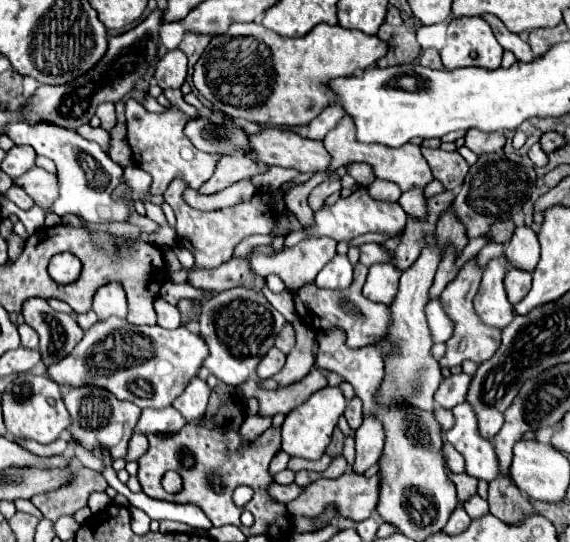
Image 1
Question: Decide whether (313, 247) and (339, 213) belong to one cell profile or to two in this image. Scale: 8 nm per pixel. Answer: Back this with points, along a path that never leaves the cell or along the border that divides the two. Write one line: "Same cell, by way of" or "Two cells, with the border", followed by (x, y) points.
Two cells, with the border (284, 249), (293, 248), (298, 242), (302, 242), (304, 238), (322, 238), (322, 236), (327, 236), (337, 243)

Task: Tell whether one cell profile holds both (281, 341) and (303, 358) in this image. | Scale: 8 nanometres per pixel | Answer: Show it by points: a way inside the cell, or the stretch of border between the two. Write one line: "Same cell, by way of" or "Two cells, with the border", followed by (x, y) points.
Two cells, with the border (286, 355), (290, 353), (290, 350), (292, 350), (292, 348), (295, 346), (296, 341), (294, 327), (290, 323)

